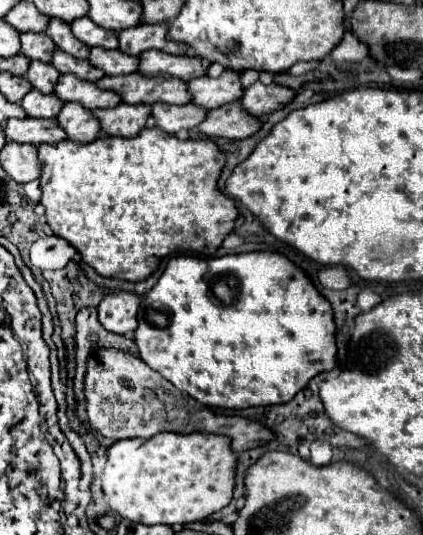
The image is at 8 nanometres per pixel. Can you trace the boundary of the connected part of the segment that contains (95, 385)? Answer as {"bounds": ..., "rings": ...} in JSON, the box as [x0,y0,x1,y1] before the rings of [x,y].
{"bounds":[84,349,274,453],"rings":[[[96,349],[88,359],[84,389],[88,399],[88,419],[92,427],[100,435],[110,437],[114,441],[130,439],[130,437],[150,439],[160,431],[174,431],[174,433],[204,431],[204,433],[228,435],[232,439],[232,449],[236,453],[242,453],[274,439],[274,433],[260,423],[248,421],[244,417],[216,415],[206,405],[178,391],[158,371],[142,363],[140,357],[126,351]]]}

